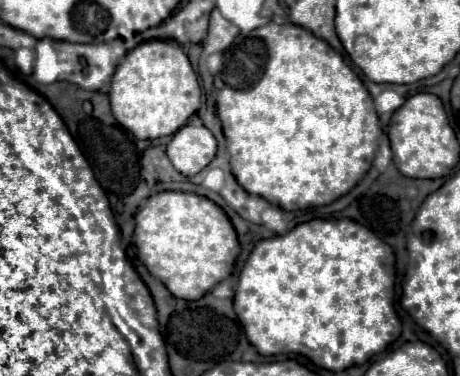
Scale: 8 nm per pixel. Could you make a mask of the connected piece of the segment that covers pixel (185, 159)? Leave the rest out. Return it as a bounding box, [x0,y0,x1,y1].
[166,117,216,178]

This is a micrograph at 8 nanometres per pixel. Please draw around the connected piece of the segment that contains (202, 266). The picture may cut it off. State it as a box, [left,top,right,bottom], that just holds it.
[134,192,240,300]

